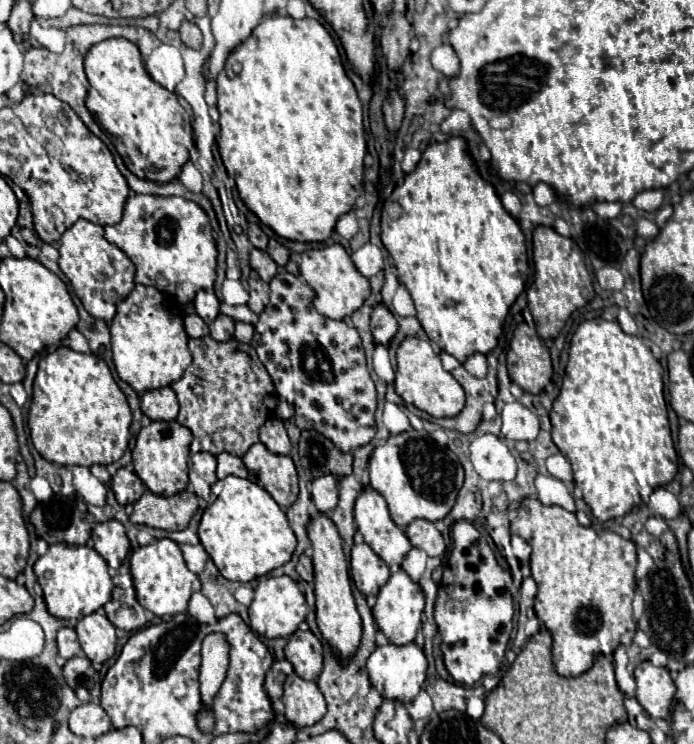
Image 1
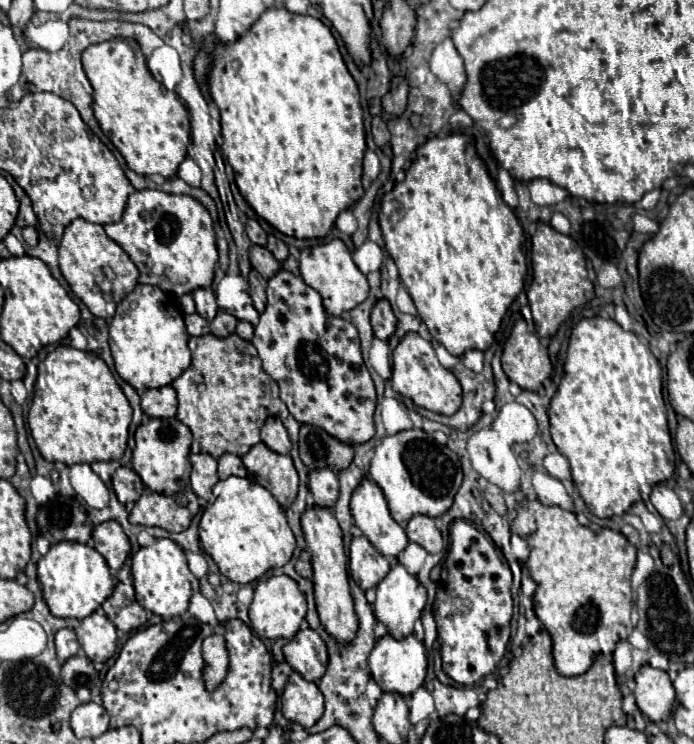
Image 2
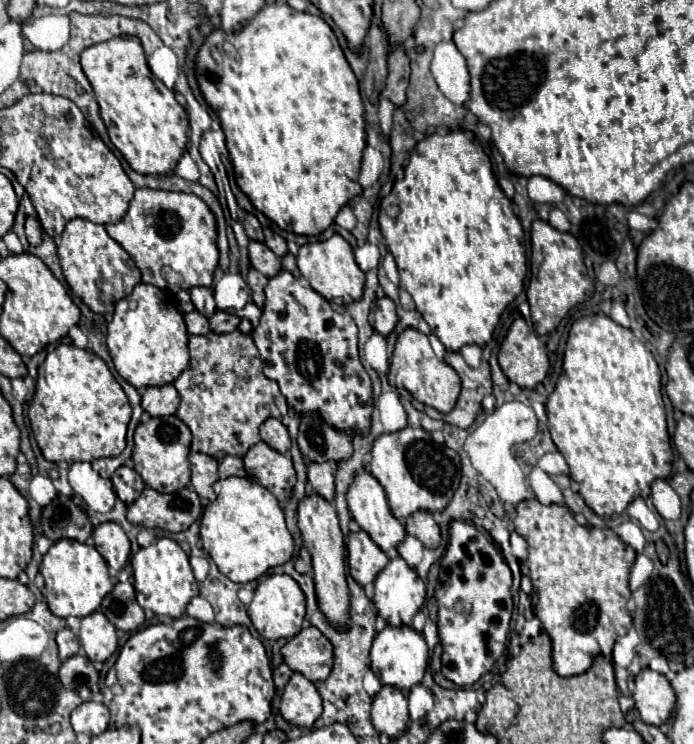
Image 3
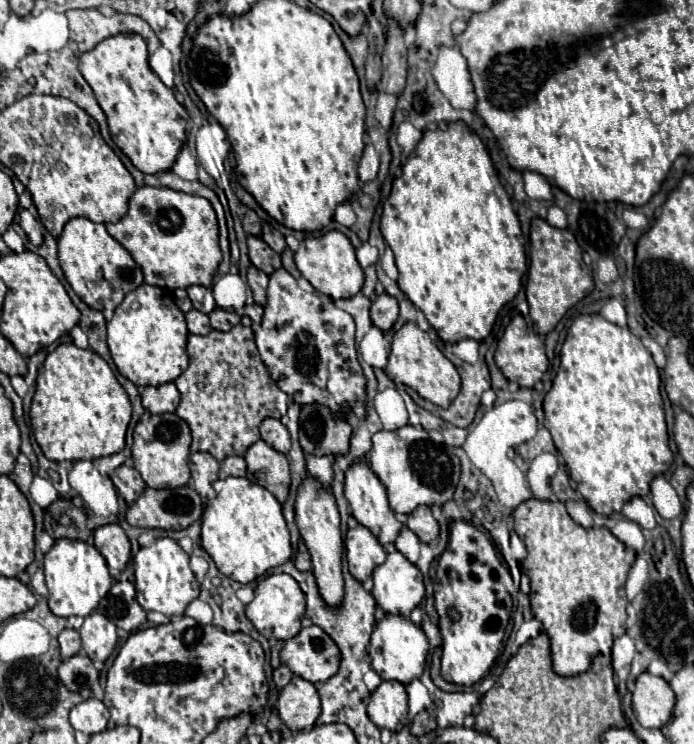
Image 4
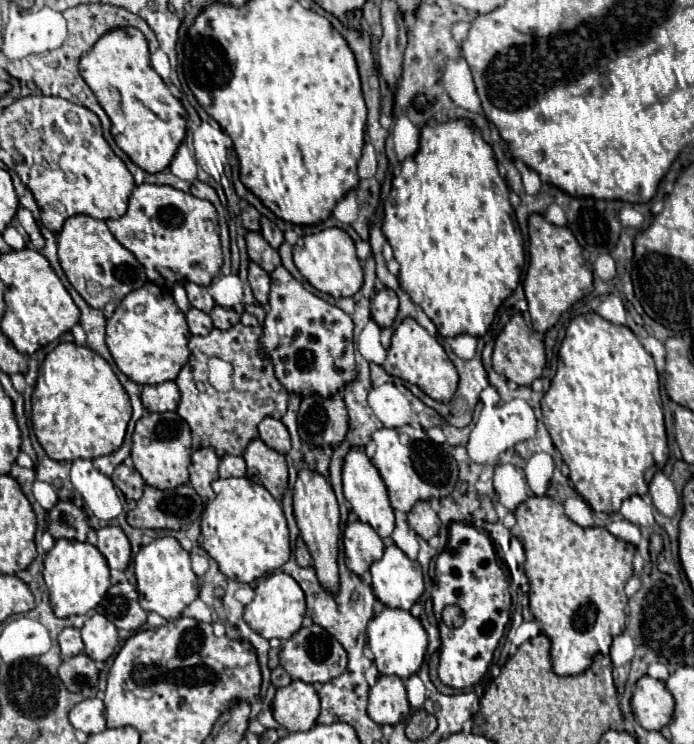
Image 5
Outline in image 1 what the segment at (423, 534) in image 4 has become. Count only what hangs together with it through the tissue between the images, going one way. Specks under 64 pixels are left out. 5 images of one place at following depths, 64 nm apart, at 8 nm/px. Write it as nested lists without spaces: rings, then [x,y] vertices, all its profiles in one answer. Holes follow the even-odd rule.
[[[414,520],[408,528],[406,528],[406,536],[408,540],[424,550],[428,556],[442,556],[446,546],[444,546],[444,538],[442,534],[436,530],[436,526],[428,520]]]

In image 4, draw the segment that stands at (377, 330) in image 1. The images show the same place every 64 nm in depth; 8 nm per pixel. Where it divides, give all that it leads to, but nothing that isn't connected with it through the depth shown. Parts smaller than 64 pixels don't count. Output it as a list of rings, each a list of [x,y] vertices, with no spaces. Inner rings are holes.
[[[388,294],[378,296],[370,306],[370,318],[372,318],[372,324],[376,328],[380,328],[382,332],[388,332],[394,326],[396,318],[398,318],[398,302],[396,302],[396,298],[392,298]]]

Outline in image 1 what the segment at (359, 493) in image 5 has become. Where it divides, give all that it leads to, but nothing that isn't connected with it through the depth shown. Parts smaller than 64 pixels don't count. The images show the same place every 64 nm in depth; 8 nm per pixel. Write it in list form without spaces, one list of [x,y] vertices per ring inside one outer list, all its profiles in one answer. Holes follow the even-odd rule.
[[[366,488],[356,498],[354,518],[356,518],[358,532],[364,536],[364,542],[388,566],[396,568],[404,562],[406,554],[412,550],[412,544],[406,538],[404,530],[392,522],[386,500],[378,492]]]

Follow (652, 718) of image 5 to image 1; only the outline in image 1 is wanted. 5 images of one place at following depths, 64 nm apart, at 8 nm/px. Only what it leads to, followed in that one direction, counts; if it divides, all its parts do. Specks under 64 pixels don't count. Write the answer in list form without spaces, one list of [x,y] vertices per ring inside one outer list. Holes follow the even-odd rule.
[[[646,660],[636,666],[634,678],[638,684],[636,698],[650,718],[668,718],[676,690],[668,668],[654,666],[650,660]]]

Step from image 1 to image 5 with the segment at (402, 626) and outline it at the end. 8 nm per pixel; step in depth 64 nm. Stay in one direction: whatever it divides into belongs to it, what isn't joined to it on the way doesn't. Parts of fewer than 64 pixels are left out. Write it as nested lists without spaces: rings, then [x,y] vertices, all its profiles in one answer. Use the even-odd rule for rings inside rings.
[[[388,546],[382,560],[370,568],[374,596],[388,608],[410,610],[424,592],[422,568],[398,546]]]

